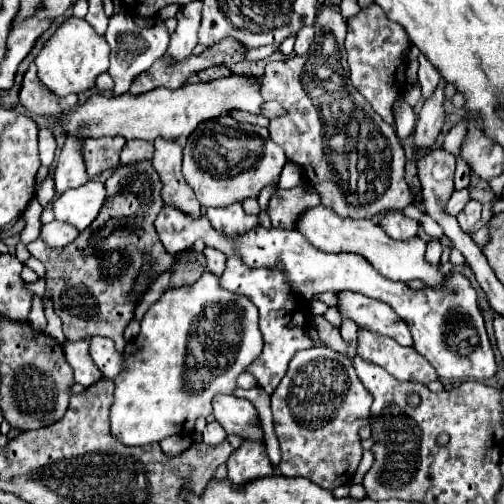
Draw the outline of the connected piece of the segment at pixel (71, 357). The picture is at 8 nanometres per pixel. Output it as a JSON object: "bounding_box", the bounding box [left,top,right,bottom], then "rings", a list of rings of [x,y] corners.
{"bounding_box":[63,337,101,387],"rings":[[[91,337],[73,341],[73,343],[67,341],[63,345],[65,357],[75,371],[75,381],[83,387],[91,387],[95,381],[101,379],[101,371],[97,369],[97,365],[93,363],[93,359],[89,355],[89,341],[91,341]]]}

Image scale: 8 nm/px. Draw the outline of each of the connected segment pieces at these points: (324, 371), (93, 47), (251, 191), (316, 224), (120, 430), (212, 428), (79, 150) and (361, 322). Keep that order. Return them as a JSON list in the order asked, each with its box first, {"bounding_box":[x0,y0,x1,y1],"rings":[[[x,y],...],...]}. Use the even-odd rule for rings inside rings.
[{"bounding_box":[271,347,373,491],"rings":[[[311,347],[305,351],[297,351],[295,357],[289,361],[289,369],[281,379],[277,391],[271,395],[273,425],[283,455],[279,473],[285,477],[305,477],[327,491],[349,483],[363,455],[357,431],[359,427],[369,423],[371,401],[373,397],[359,381],[353,363],[347,355],[341,355],[327,347]]]},{"bounding_box":[35,17,109,97],"rings":[[[69,17],[45,43],[45,47],[35,59],[35,65],[39,69],[41,83],[59,97],[65,97],[69,93],[81,93],[91,89],[95,85],[97,75],[109,69],[109,45],[105,37],[97,35],[85,19]]]},{"bounding_box":[183,117,285,207],"rings":[[[225,117],[201,123],[183,149],[183,177],[203,207],[225,207],[249,197],[257,199],[265,185],[279,183],[285,163],[285,151],[269,139],[267,129],[259,127],[257,133],[239,123],[229,127]]]},{"bounding_box":[297,207,449,291],"rings":[[[315,207],[309,209],[301,215],[301,219],[297,221],[297,231],[301,235],[305,235],[313,245],[317,245],[321,251],[327,253],[357,253],[363,255],[381,275],[393,279],[393,281],[413,281],[419,279],[425,283],[425,287],[429,289],[437,289],[441,291],[449,279],[449,275],[445,275],[439,267],[429,265],[425,259],[425,247],[427,241],[423,241],[421,237],[413,237],[409,241],[397,241],[391,239],[379,225],[375,225],[373,221],[355,221],[355,219],[341,219],[333,213],[333,209],[329,207]]]},{"bounding_box":[111,273,263,445],"rings":[[[203,273],[193,287],[165,291],[163,297],[149,307],[141,321],[141,333],[125,345],[123,371],[113,379],[115,403],[111,405],[111,433],[123,445],[149,445],[159,443],[171,435],[193,433],[199,417],[211,415],[211,401],[219,393],[233,393],[237,389],[237,377],[245,371],[263,349],[263,337],[259,331],[257,307],[243,295],[225,291],[219,287],[219,279],[213,273]],[[207,333],[207,345],[201,345],[195,335]],[[203,371],[201,391],[195,389],[195,373]]]},{"bounding_box":[203,421,227,445],"rings":[[[217,421],[209,423],[203,431],[203,443],[207,443],[207,445],[221,445],[225,441],[225,437],[227,437],[227,433],[225,433],[225,429],[221,429],[221,425]]]},{"bounding_box":[55,137,89,195],"rings":[[[67,137],[65,141],[55,171],[55,189],[59,195],[71,187],[79,187],[89,181],[83,159],[83,141],[85,137]]]},{"bounding_box":[339,291,413,347],"rings":[[[341,291],[339,311],[351,317],[359,327],[371,329],[381,335],[389,335],[399,345],[413,347],[413,339],[411,339],[407,325],[383,301],[377,301],[377,299],[371,299],[361,293],[353,293],[353,291]]]}]

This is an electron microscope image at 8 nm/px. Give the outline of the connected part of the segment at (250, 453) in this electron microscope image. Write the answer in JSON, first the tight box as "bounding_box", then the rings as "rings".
{"bounding_box":[227,441,275,485],"rings":[[[243,441],[243,445],[227,459],[227,477],[235,485],[245,485],[273,473],[275,471],[267,457],[265,445],[259,445],[255,441]]]}

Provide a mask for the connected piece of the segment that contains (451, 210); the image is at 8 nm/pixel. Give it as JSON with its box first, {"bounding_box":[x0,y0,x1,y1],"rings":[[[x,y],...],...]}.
{"bounding_box":[445,189,469,215],"rings":[[[461,189],[461,191],[455,191],[453,195],[451,195],[451,199],[447,201],[447,205],[445,205],[445,211],[449,213],[449,215],[457,215],[467,203],[469,203],[469,191],[467,189]]]}

